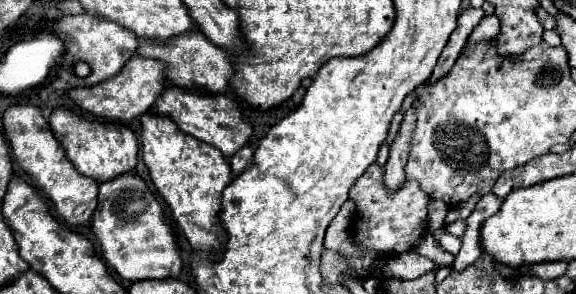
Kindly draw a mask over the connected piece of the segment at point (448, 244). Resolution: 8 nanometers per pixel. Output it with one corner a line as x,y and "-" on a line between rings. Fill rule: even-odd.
445,232
445,234
441,236
439,244
441,244
445,250
449,250
451,254
457,254
459,248
461,248
461,240
459,240
457,236
451,236
449,232

